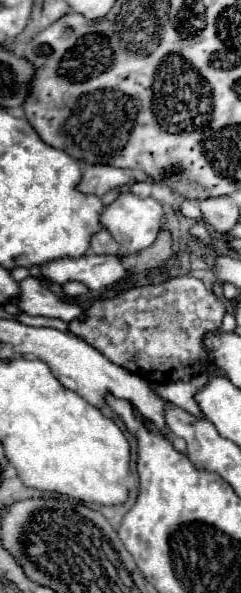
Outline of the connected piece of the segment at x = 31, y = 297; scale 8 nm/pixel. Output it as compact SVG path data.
M28 276L20 282L20 300L16 306L30 316L50 316L70 322L74 318L84 318L84 312L76 304L62 302L48 288L44 288L34 276Z

